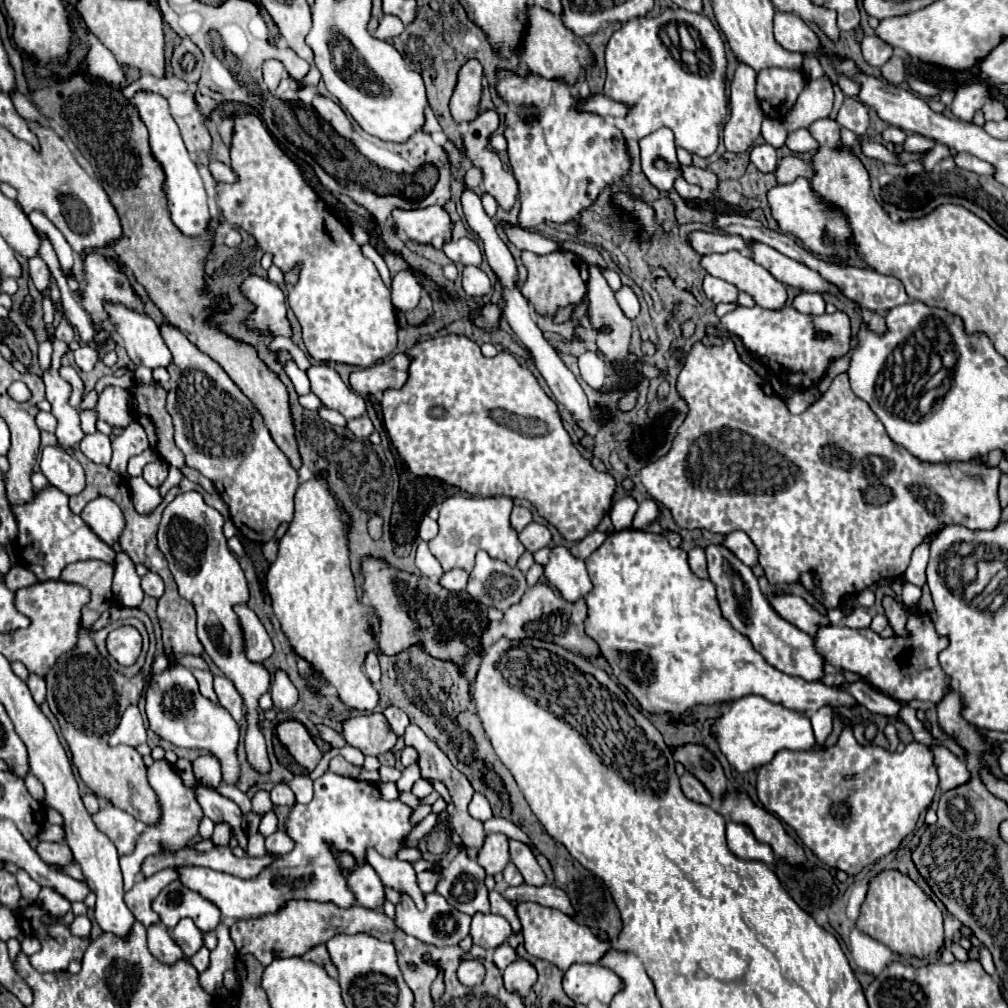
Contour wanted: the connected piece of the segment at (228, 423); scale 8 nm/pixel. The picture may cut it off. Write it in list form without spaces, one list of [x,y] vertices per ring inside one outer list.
[[[160,327],[162,337],[172,351],[172,365],[168,367],[170,385],[168,385],[168,413],[174,421],[174,441],[176,447],[184,453],[188,467],[200,471],[208,477],[222,501],[230,509],[230,519],[236,529],[250,541],[266,543],[272,539],[280,523],[290,523],[294,517],[294,493],[298,489],[296,469],[290,465],[288,457],[278,449],[270,437],[260,413],[252,407],[250,399],[234,385],[234,381],[224,373],[224,369],[192,345],[176,327]]]

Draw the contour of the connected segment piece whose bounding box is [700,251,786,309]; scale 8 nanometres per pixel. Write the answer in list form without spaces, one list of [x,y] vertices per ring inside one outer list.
[[[740,251],[724,255],[704,255],[700,265],[714,277],[736,285],[754,297],[756,305],[766,309],[780,309],[786,303],[786,287],[774,279],[762,265],[754,263]]]

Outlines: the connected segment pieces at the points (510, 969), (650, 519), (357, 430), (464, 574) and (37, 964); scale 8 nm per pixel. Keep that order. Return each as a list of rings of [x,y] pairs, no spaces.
[[[514,961],[502,971],[502,977],[506,991],[518,993],[524,999],[536,983],[536,969],[528,961]]]
[[[646,499],[646,501],[640,503],[640,507],[638,507],[638,511],[636,511],[634,519],[632,519],[632,527],[634,527],[634,529],[644,529],[644,527],[656,523],[656,521],[660,519],[660,515],[662,515],[662,513],[660,513],[656,501]]]
[[[362,415],[360,419],[348,419],[346,427],[348,427],[348,429],[350,429],[358,439],[366,439],[366,437],[374,431],[372,421],[370,421],[366,415]]]
[[[464,569],[446,571],[440,577],[440,585],[450,591],[462,591],[462,589],[466,589],[466,583],[468,583],[468,571],[464,571]]]
[[[32,903],[32,905],[30,905],[30,915],[28,915],[28,917],[22,915],[22,919],[20,919],[20,929],[22,929],[26,935],[36,937],[36,939],[40,941],[40,945],[42,945],[42,949],[30,957],[30,963],[32,963],[32,967],[34,967],[36,971],[40,971],[40,973],[66,971],[66,967],[68,967],[70,961],[80,961],[80,959],[82,959],[84,951],[88,949],[90,937],[76,937],[76,935],[72,935],[70,927],[62,921],[62,917],[52,917],[52,923],[46,923],[46,921],[44,921],[46,915],[52,917],[52,915],[50,915],[46,909],[42,909],[38,903]]]

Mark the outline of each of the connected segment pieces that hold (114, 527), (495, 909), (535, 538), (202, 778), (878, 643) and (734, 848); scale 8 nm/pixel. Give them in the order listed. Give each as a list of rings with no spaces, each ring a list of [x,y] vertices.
[[[108,497],[92,499],[80,513],[86,525],[108,545],[118,543],[124,531],[124,515],[120,507]]]
[[[490,891],[490,907],[492,907],[492,913],[498,913],[498,915],[506,917],[514,931],[520,929],[520,919],[516,915],[514,905],[510,901],[506,901],[498,891]]]
[[[530,523],[528,527],[524,527],[520,533],[518,533],[518,539],[520,543],[524,545],[526,551],[534,553],[546,545],[550,545],[552,541],[552,535],[548,531],[546,525],[540,525],[540,523]]]
[[[202,755],[202,757],[198,757],[198,759],[192,763],[192,767],[194,767],[196,779],[198,779],[202,785],[212,787],[212,789],[216,789],[216,787],[220,785],[222,773],[220,773],[220,763],[218,763],[218,759],[216,759],[214,755]]]
[[[912,611],[908,617],[908,625],[906,625],[910,637],[902,639],[902,637],[888,637],[882,639],[878,633],[874,633],[872,629],[850,629],[850,627],[838,627],[838,625],[820,625],[816,635],[812,637],[812,641],[816,643],[816,651],[820,655],[824,655],[824,661],[834,665],[836,669],[844,669],[844,671],[852,671],[858,673],[862,679],[866,679],[868,683],[872,683],[878,691],[884,691],[886,695],[890,695],[892,699],[906,703],[910,699],[920,699],[920,701],[932,701],[938,703],[942,699],[942,695],[948,689],[948,677],[944,675],[944,671],[938,665],[938,653],[948,647],[948,639],[946,637],[938,637],[934,623],[930,619],[930,615],[920,613],[920,611]]]
[[[728,821],[726,823],[726,839],[728,839],[728,849],[740,857],[740,859],[752,859],[752,861],[762,861],[766,865],[774,863],[774,853],[766,843],[756,841],[752,835],[750,827],[744,827],[744,823]]]

